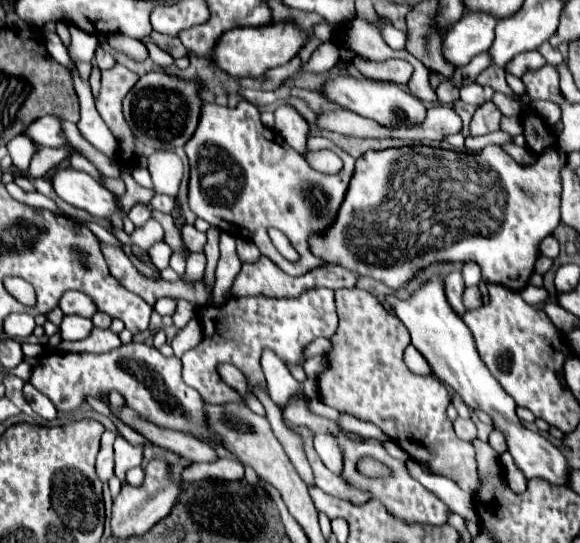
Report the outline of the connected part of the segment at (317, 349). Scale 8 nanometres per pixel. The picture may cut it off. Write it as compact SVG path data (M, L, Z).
M316 339L316 341L312 341L312 343L304 349L304 359L310 359L310 357L314 357L314 355L322 355L322 353L326 353L330 347L332 347L330 339Z

